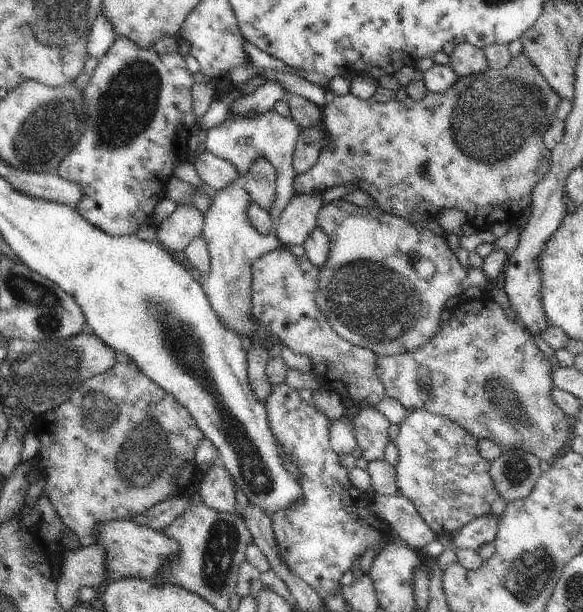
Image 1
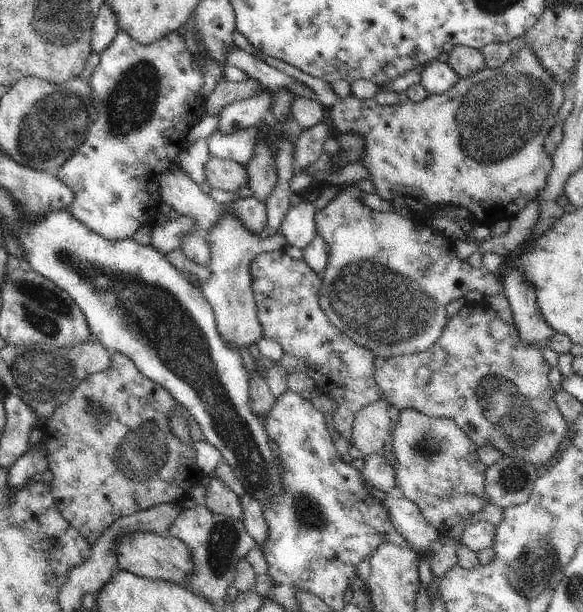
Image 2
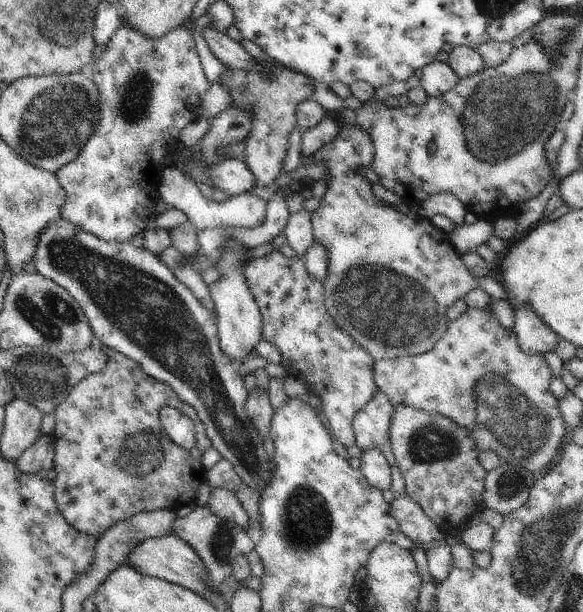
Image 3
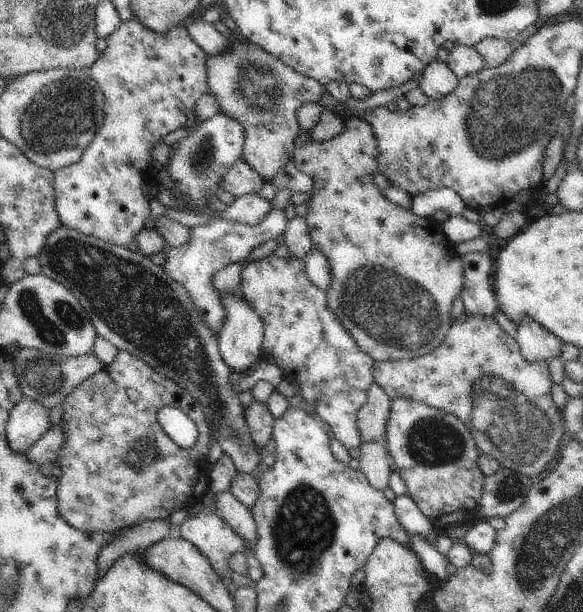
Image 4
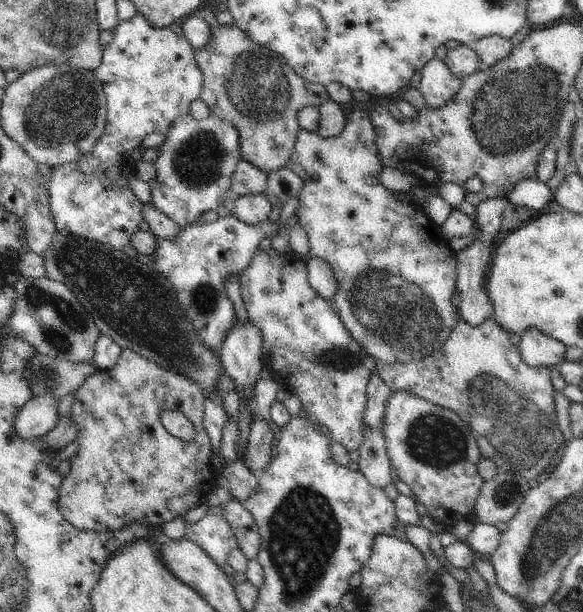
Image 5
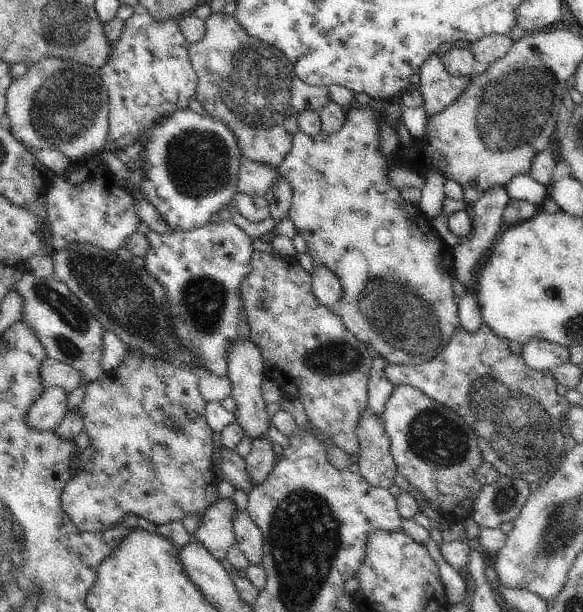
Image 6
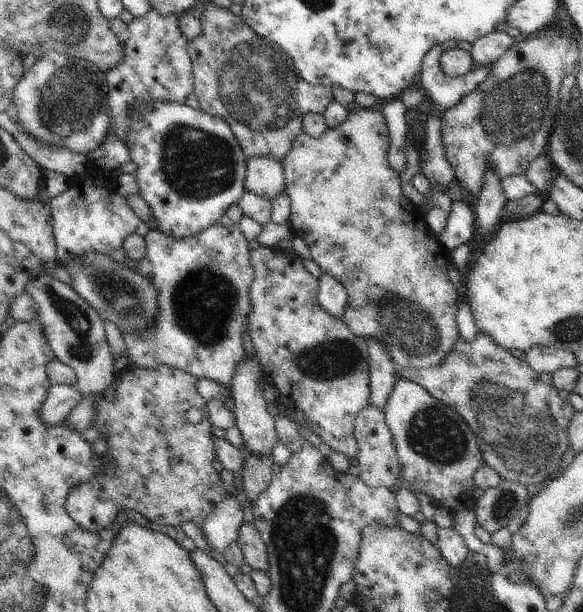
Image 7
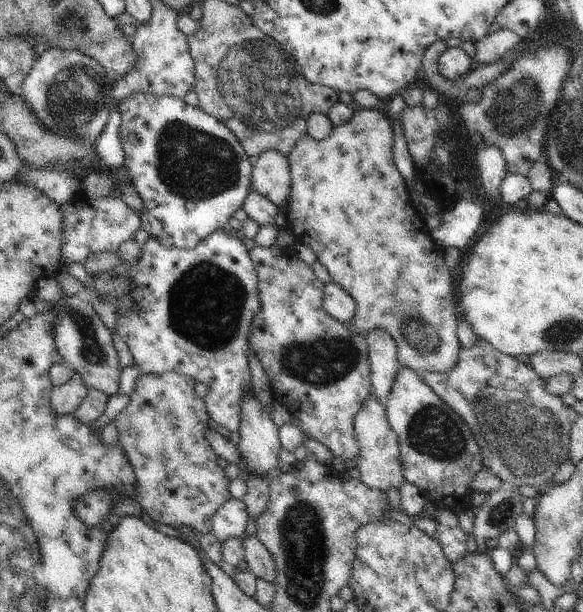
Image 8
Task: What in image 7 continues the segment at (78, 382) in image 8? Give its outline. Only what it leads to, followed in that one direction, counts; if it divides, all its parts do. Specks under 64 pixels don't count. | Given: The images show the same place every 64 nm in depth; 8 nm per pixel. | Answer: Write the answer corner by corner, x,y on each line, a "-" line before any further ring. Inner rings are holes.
53,385
43,402
41,417
47,425
64,422
75,406
80,404
83,394
78,385

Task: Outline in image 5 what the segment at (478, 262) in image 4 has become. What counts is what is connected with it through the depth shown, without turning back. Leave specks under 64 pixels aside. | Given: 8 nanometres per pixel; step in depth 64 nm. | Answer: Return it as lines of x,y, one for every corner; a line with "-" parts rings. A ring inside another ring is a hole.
498,195
487,198
478,204
474,216
476,224
474,240
467,247
458,251
455,256
457,262
457,288
461,292
459,315
464,322
473,327
478,326
491,316
491,302
485,291
485,280
491,267
490,254
500,239
502,212
504,212
508,202
509,198
506,195

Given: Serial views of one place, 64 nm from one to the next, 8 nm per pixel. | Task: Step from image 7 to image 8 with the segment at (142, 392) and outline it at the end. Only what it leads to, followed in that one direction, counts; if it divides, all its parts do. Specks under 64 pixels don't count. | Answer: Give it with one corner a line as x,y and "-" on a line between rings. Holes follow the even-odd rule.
142,372
141,377
137,380
137,385
134,392
130,394
131,403
130,405
122,411
120,415
117,416
112,424
118,427
119,432
119,442
118,444
124,449
126,456
131,462
137,487
135,490
135,499
139,502
139,505
145,510
150,518
154,521
164,524
164,527
171,526
172,528
179,529
183,524
190,527
191,530
196,534
211,534
212,519
213,516
230,500
230,492
228,491
228,486
231,482
226,476
224,468
218,465
218,456
216,451
212,448
212,445
208,442
205,437
205,430
208,426
212,425
210,418
201,398
195,395
194,387
196,383
192,379
188,379
187,376
176,374
175,372
162,373
161,375
148,374
-
102,489
95,493
82,495
75,503
75,515
89,527
98,526
107,519
113,503
113,493

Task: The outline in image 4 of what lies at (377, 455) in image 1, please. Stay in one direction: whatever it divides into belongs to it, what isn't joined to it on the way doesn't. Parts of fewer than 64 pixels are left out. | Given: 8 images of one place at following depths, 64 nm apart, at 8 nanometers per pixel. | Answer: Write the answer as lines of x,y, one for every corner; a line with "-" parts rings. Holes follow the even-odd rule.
376,381
370,385
366,404
357,414
357,428
362,443
385,440
391,401
392,399

